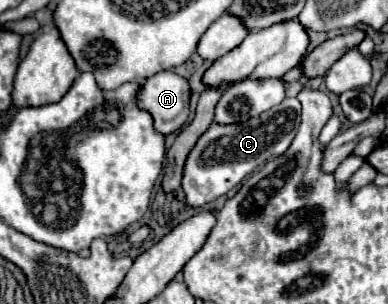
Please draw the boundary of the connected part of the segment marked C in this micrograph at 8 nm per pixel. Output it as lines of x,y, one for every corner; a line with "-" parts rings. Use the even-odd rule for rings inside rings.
284,99
280,105
268,109
260,117
252,117
246,123
236,123
236,125
218,125
212,123
210,129
198,139
194,149
190,151
190,161
186,161
184,167
184,179
182,179
182,189
186,193
186,201
190,207
202,207
222,195
226,195
232,187
236,187
246,175
250,175
254,169
264,165
266,161
280,157
292,143
296,131
300,125
300,101
298,99

